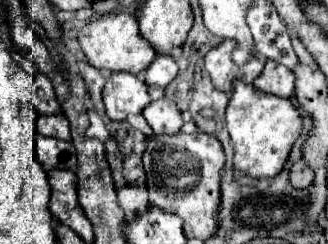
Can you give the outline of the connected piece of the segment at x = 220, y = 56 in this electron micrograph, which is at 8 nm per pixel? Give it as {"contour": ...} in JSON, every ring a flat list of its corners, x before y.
{"contour":[[224,40,222,44,214,46,204,58,204,68,214,88,226,94,232,92,232,82,240,78,240,68,232,62,232,52,234,52,234,40,232,42]]}

